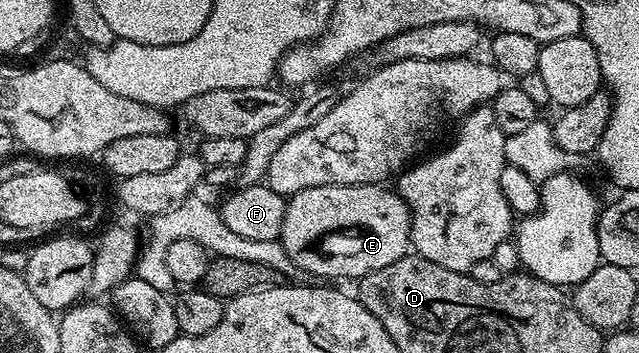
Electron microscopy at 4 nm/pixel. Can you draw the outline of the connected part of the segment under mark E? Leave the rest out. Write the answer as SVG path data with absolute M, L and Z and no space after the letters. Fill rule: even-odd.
M360 183L359 185L323 185L322 187L308 187L299 193L288 196L283 217L283 229L281 230L281 244L291 257L291 261L298 267L300 272L307 271L311 275L318 275L321 281L337 281L333 279L350 279L356 281L362 279L367 273L375 273L375 269L384 269L394 261L399 261L411 251L411 221L409 220L409 207L405 200L397 194L396 190L380 183Z

